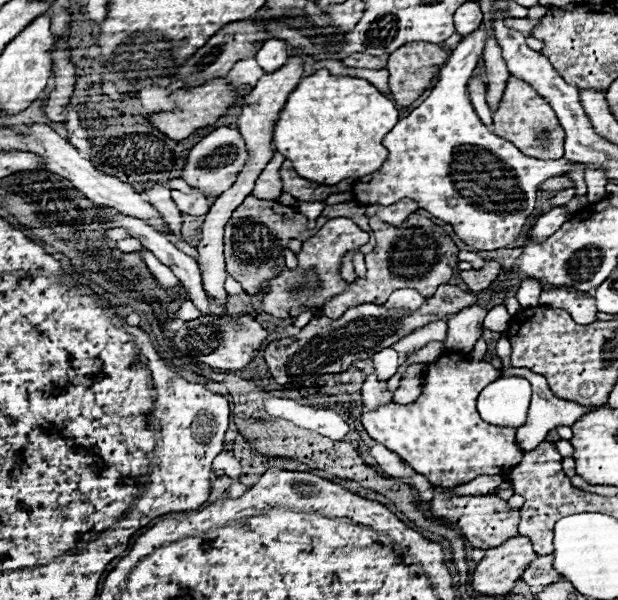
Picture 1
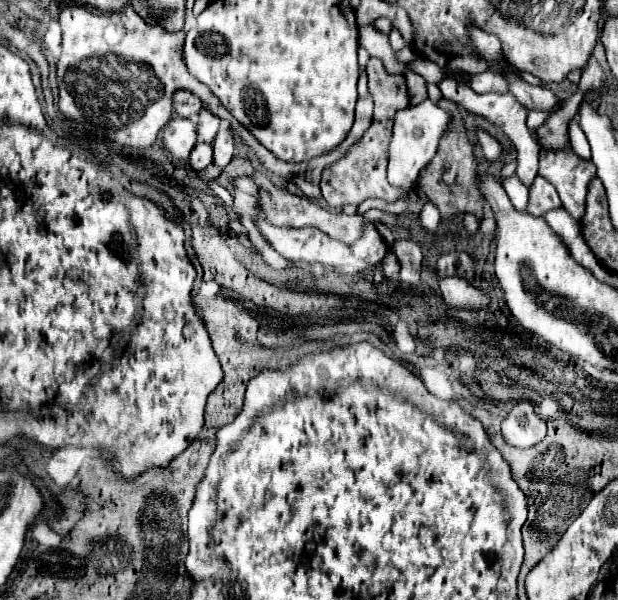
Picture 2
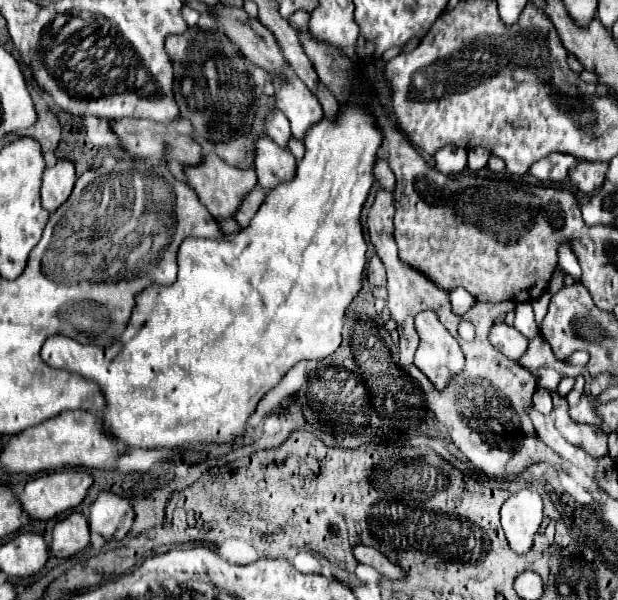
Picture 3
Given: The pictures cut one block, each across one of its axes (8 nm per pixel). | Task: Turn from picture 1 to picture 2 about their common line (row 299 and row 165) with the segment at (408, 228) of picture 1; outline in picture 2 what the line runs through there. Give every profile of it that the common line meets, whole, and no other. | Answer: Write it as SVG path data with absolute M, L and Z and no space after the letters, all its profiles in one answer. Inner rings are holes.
M370 58L366 74L368 74L370 94L374 98L372 124L366 130L366 136L358 144L354 144L354 148L350 148L350 152L338 164L332 164L330 168L326 168L326 172L322 172L322 182L320 182L322 196L332 208L338 208L342 204L358 206L366 198L380 198L380 200L386 200L386 202L396 202L400 198L408 198L408 190L392 186L386 178L388 146L390 146L390 138L392 138L394 114L400 112L402 108L410 106L406 80L400 74L390 74L384 68L384 62L378 60L378 58Z

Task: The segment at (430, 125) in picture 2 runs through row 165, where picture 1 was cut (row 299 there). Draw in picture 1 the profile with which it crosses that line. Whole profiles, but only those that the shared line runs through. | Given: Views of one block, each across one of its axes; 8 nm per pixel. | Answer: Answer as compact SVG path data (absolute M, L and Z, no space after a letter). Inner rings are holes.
M402 288L402 290L396 290L388 298L388 302L384 306L386 308L408 308L408 310L414 310L414 308L420 308L422 306L422 300L426 300L426 298L420 296L416 290Z

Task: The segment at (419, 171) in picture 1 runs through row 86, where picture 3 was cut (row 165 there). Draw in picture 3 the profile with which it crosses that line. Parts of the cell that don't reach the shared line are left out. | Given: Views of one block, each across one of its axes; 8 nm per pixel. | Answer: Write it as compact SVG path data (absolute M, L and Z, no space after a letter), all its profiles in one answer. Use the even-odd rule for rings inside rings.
M452 144L444 146L434 154L434 162L436 162L438 172L442 172L446 176L460 174L466 170L466 150L452 146Z

